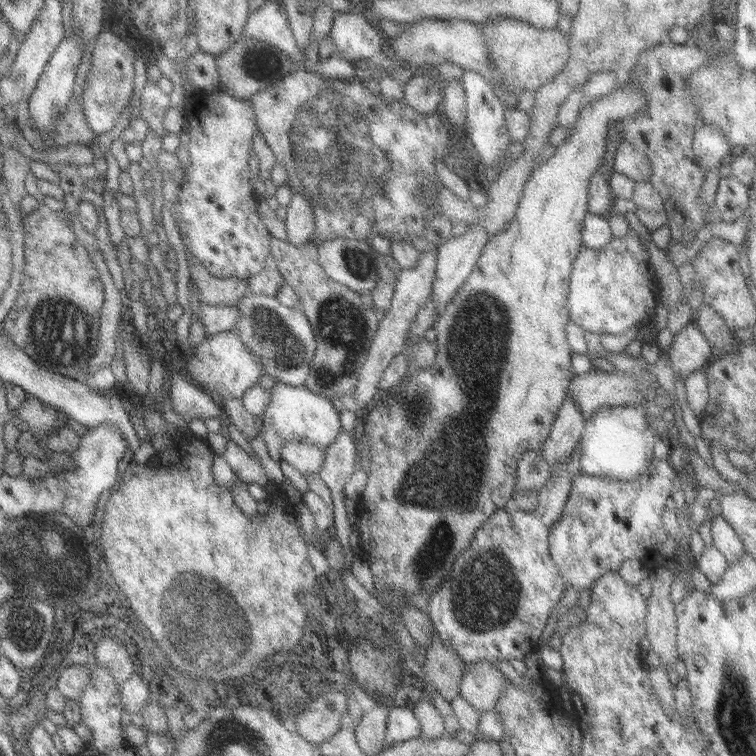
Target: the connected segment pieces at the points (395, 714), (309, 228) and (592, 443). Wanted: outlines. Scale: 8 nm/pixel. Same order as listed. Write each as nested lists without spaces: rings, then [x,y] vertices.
[[[409,705],[388,707],[384,732],[387,745],[419,736],[419,725]]]
[[[292,193],[285,208],[286,215],[283,220],[287,233],[285,242],[293,246],[309,242],[314,231],[314,214],[308,200],[297,193]]]
[[[639,405],[597,409],[588,419],[584,420],[584,427],[580,432],[578,440],[580,474],[611,480],[632,481],[645,473],[654,458],[652,451],[656,435],[647,425],[648,418],[644,408]]]

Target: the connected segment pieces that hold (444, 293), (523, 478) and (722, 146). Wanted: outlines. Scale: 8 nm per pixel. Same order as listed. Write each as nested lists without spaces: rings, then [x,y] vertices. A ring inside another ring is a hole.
[[[473,222],[470,225],[466,225],[466,230],[462,235],[450,237],[436,247],[436,267],[429,296],[429,300],[435,305],[435,310],[437,310],[436,315],[439,314],[440,310],[443,310],[443,306],[449,302],[449,299],[469,276],[490,235],[481,225]]]
[[[525,451],[516,462],[516,483],[514,494],[537,492],[550,477],[550,468],[540,451]]]
[[[702,123],[693,131],[691,149],[695,164],[705,171],[719,168],[734,153],[716,126]]]

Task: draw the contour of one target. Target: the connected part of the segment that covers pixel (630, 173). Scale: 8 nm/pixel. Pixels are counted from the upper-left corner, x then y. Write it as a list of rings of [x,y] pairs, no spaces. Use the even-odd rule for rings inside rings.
[[[625,140],[615,150],[612,168],[615,173],[632,181],[647,181],[650,175],[650,164],[646,155]]]

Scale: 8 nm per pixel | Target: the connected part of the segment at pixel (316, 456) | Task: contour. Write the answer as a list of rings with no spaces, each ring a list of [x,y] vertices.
[[[299,440],[284,442],[278,447],[279,460],[283,460],[305,478],[317,478],[317,472],[323,465],[323,449]]]

